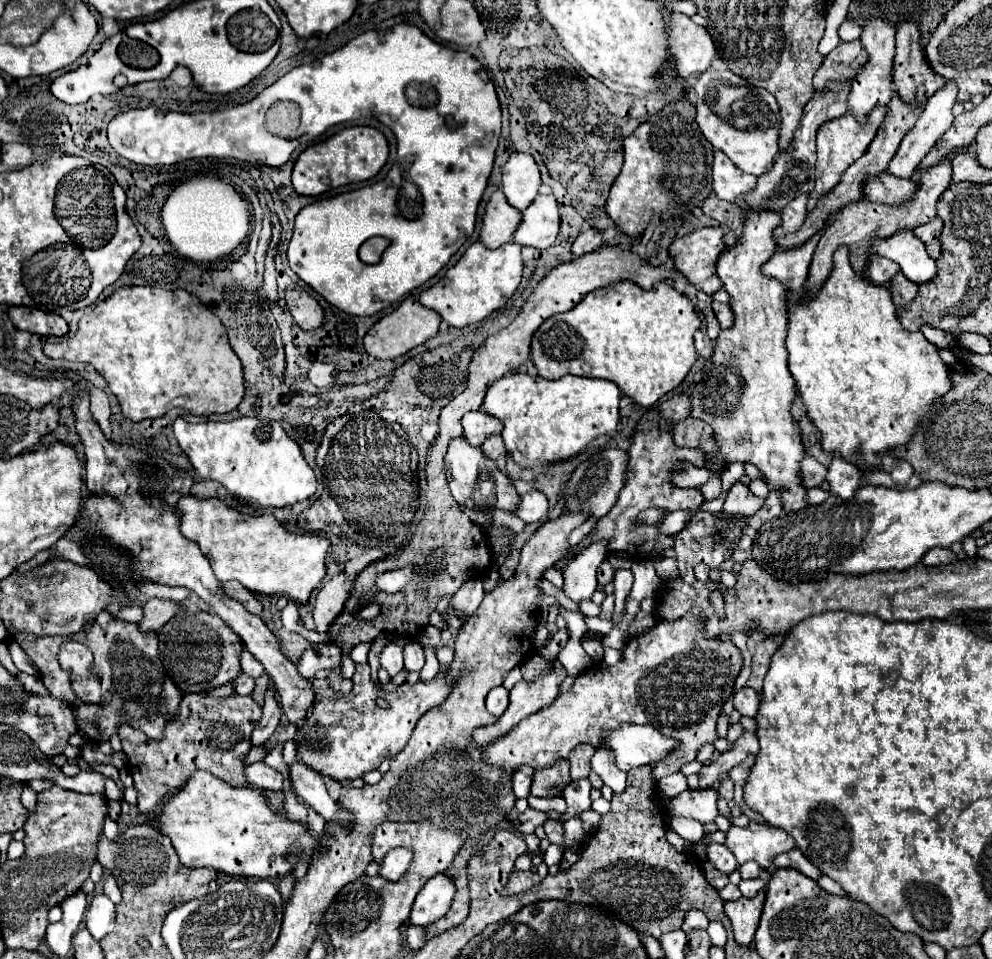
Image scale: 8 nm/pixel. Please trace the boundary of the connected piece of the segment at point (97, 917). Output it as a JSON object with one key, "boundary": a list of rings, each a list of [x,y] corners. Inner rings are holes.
{"boundary":[[[96,894],[84,916],[86,928],[96,940],[102,940],[114,930],[114,902],[106,894]]]}

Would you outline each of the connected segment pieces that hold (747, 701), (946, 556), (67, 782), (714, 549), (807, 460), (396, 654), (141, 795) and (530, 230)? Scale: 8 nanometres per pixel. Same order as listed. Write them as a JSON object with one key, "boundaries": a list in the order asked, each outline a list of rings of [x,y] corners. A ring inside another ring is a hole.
{"boundaries":[[[[744,686],[742,690],[738,690],[738,692],[734,694],[732,704],[734,704],[734,708],[736,708],[740,714],[754,718],[754,716],[756,716],[756,712],[758,712],[760,696],[758,696],[758,694],[756,694],[752,688]]],[[[932,548],[932,550],[928,550],[924,554],[922,564],[926,564],[926,566],[942,566],[942,564],[952,564],[956,560],[958,558],[950,548]]],[[[80,772],[78,776],[50,776],[56,786],[62,786],[80,794],[104,794],[105,777],[100,772]]],[[[698,512],[692,516],[692,520],[688,522],[688,526],[674,536],[674,552],[676,552],[676,562],[678,562],[678,570],[684,582],[694,582],[694,564],[698,562],[706,562],[710,568],[720,568],[720,564],[724,562],[724,554],[730,546],[730,542],[742,536],[746,528],[744,516],[716,516],[712,512]],[[716,536],[722,536],[722,544],[716,544]]],[[[810,454],[804,456],[802,464],[800,464],[800,472],[802,472],[802,482],[806,488],[812,488],[812,486],[820,486],[826,478],[826,472],[828,468],[824,468],[820,462],[816,462]]],[[[390,642],[384,646],[382,654],[380,654],[380,666],[384,670],[388,670],[390,676],[394,676],[396,672],[400,672],[404,668],[404,648]]],[[[186,694],[176,712],[176,718],[168,720],[164,728],[164,736],[160,740],[152,740],[144,736],[142,730],[132,728],[130,724],[122,724],[118,728],[118,736],[122,740],[122,752],[128,756],[126,768],[132,772],[134,788],[138,790],[138,810],[142,814],[154,812],[154,808],[158,808],[168,796],[180,792],[196,770],[206,770],[230,786],[246,786],[244,756],[250,750],[250,734],[258,724],[260,716],[262,716],[262,708],[252,700],[252,696],[232,696],[226,698],[224,704],[220,704],[218,708],[204,708],[202,694]]],[[[536,196],[522,212],[522,224],[514,232],[514,242],[538,250],[550,248],[558,236],[560,214],[554,196]]]]}

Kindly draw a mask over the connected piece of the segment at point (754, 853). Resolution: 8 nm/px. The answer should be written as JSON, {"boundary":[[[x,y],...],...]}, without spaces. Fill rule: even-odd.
{"boundary":[[[750,822],[746,828],[732,826],[726,832],[726,846],[734,852],[738,864],[754,860],[760,868],[772,868],[778,854],[796,848],[794,838],[772,824]]]}

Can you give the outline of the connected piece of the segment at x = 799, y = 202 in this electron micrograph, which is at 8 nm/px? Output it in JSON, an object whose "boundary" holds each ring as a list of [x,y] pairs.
{"boundary":[[[806,192],[800,194],[796,200],[792,200],[782,210],[782,228],[784,228],[784,232],[796,232],[796,230],[800,230],[800,226],[804,224],[806,216],[808,216],[808,208],[806,208],[808,196],[810,194],[806,194]]]}

